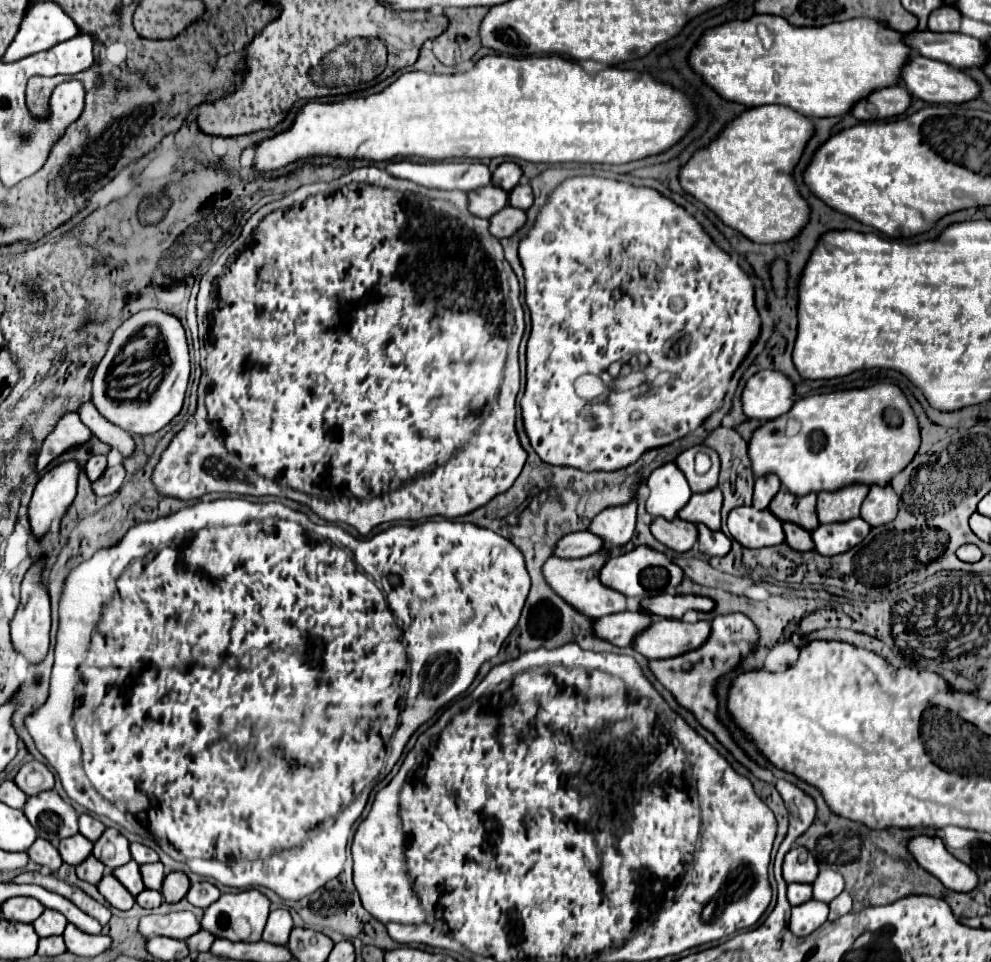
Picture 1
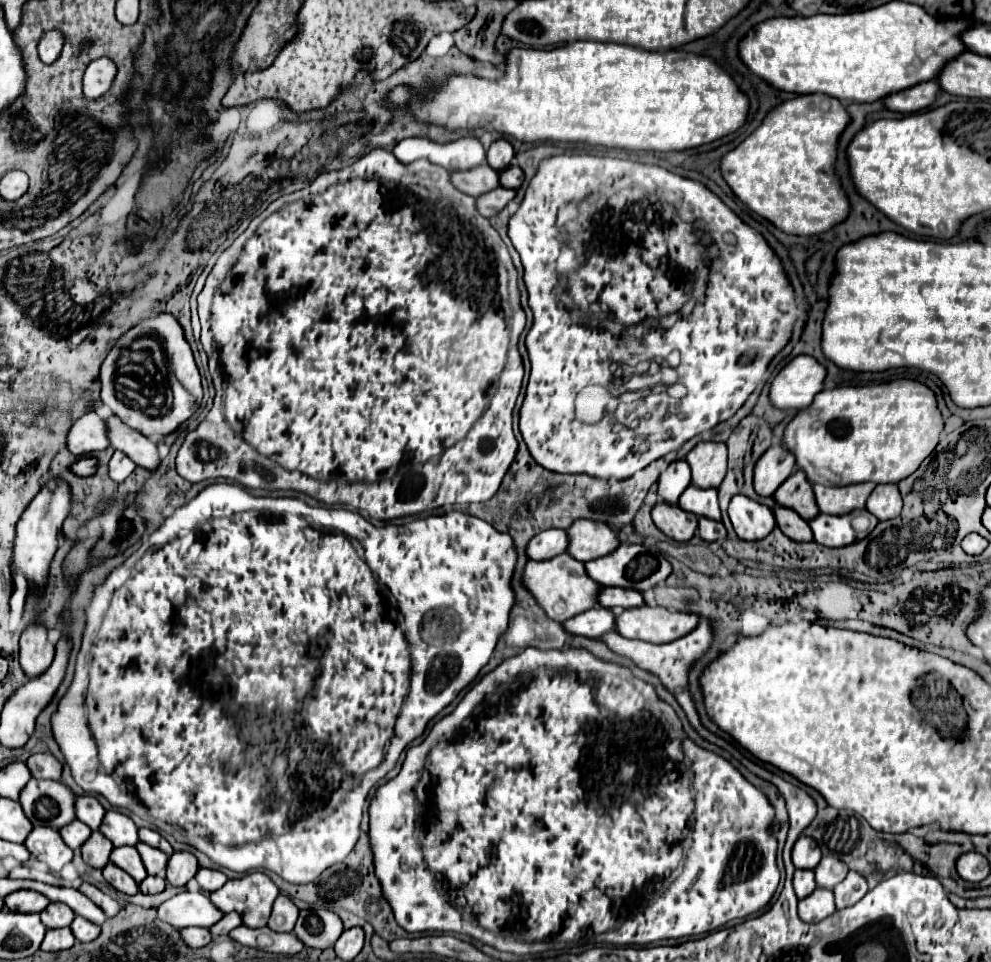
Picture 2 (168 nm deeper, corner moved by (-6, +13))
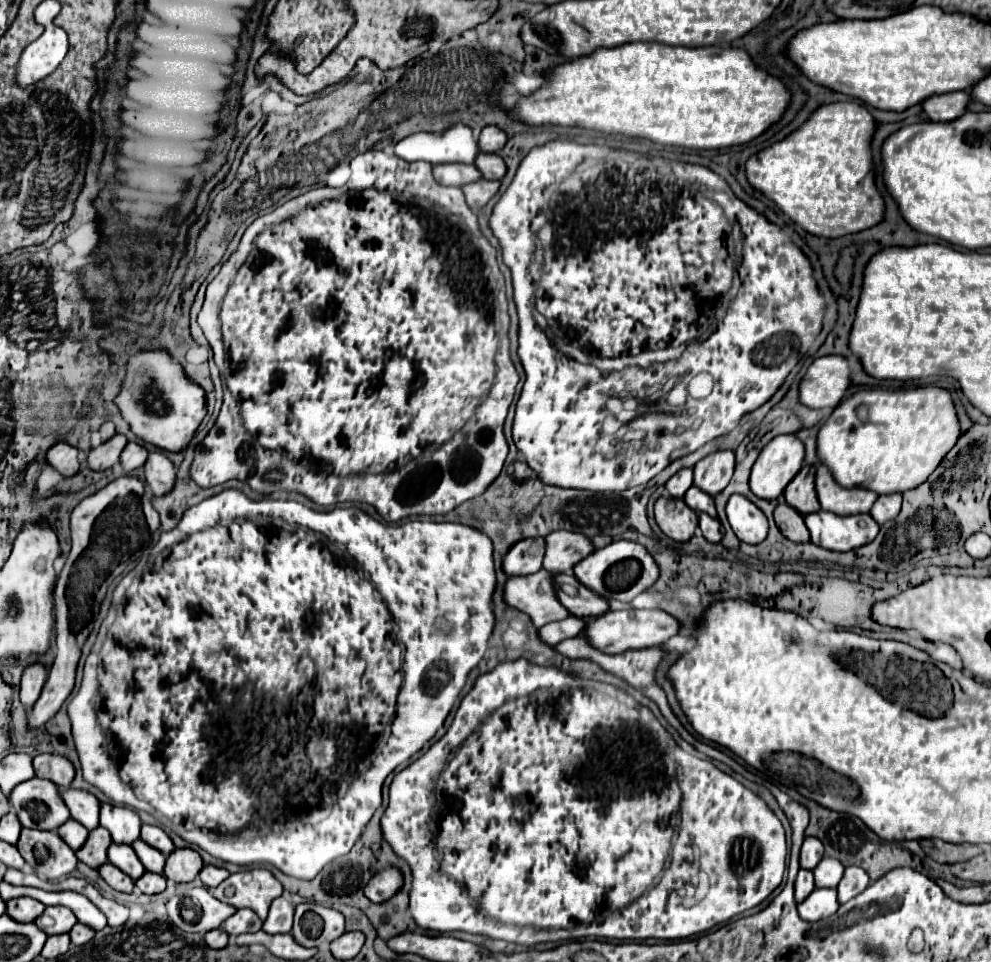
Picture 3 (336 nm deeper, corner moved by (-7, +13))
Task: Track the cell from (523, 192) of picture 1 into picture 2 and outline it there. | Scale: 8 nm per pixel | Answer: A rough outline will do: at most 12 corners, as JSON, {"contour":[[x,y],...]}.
{"contour":[[517,163],[501,171],[501,185],[519,189],[525,173]]}

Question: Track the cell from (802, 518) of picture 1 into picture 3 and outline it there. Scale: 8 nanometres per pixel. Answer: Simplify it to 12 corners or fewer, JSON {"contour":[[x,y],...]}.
{"contour":[[804,465],[784,491],[786,503],[802,515],[820,511],[814,477]]}

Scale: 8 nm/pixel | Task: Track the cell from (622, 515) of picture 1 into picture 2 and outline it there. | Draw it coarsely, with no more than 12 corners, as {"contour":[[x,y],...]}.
{"contour":[[577,519],[569,529],[569,555],[605,557],[621,545],[617,527]]}

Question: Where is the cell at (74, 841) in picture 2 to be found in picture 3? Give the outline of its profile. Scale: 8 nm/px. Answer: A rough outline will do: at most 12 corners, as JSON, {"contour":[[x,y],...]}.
{"contour":[[68,819],[58,835],[78,851],[88,837],[88,829]]}

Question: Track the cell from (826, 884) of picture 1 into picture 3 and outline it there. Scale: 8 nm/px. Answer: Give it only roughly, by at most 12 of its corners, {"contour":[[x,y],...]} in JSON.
{"contour":[[824,857],[814,869],[816,887],[836,887],[844,865]]}

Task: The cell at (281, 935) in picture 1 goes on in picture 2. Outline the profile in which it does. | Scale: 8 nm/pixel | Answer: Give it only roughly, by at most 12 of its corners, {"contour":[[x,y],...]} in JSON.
{"contour":[[287,895],[273,905],[269,929],[293,931],[299,909]]}

